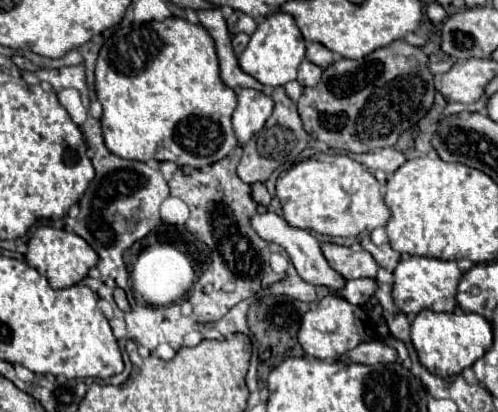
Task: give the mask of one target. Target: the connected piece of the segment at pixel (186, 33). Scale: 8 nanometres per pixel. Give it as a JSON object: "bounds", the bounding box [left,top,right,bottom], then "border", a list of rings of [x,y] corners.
{"bounds":[95,17,237,167],"border":[[[179,17],[149,21],[117,29],[101,47],[95,69],[95,93],[103,105],[103,137],[111,153],[135,161],[173,161],[181,167],[211,165],[237,145],[231,127],[231,115],[237,107],[237,95],[219,77],[215,43],[203,25],[187,23]]]}

